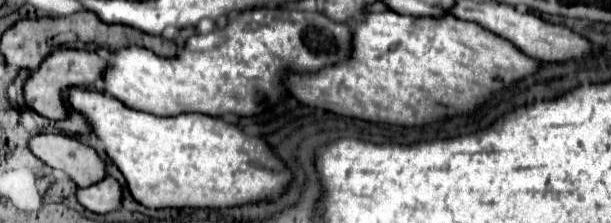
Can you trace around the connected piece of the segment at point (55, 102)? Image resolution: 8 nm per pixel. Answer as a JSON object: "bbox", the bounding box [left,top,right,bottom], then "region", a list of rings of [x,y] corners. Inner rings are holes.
{"bbox":[24,49,108,121],"region":[[[58,49],[56,53],[52,53],[38,71],[34,71],[30,75],[30,79],[26,81],[24,87],[24,97],[28,107],[32,107],[38,115],[54,119],[54,121],[62,121],[68,117],[68,109],[62,101],[62,91],[68,87],[80,87],[80,85],[92,85],[96,81],[100,81],[100,77],[104,77],[104,69],[108,69],[108,61],[102,59],[96,53],[90,51],[76,51],[76,49]]]}

